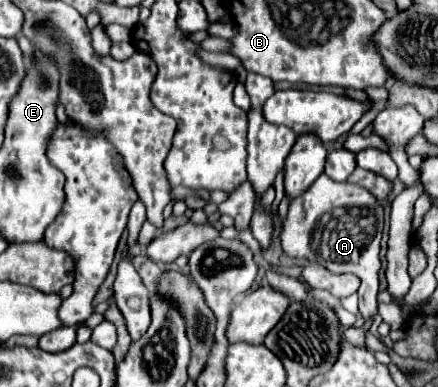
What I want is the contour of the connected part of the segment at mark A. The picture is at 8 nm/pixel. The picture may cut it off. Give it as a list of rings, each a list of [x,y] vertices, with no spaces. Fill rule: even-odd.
[[[320,174],[314,184],[290,202],[288,218],[280,234],[282,248],[290,258],[304,258],[334,274],[356,274],[360,278],[358,298],[364,318],[376,316],[376,294],[380,284],[380,240],[384,228],[384,206],[362,186],[334,182]]]

